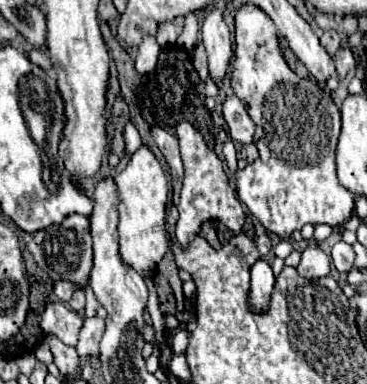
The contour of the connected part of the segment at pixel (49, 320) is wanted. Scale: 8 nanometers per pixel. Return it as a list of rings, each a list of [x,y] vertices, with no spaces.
[[[46,302],[44,310],[40,312],[38,326],[44,334],[52,334],[62,340],[66,346],[76,346],[78,332],[82,328],[82,318],[68,308],[64,302]]]

